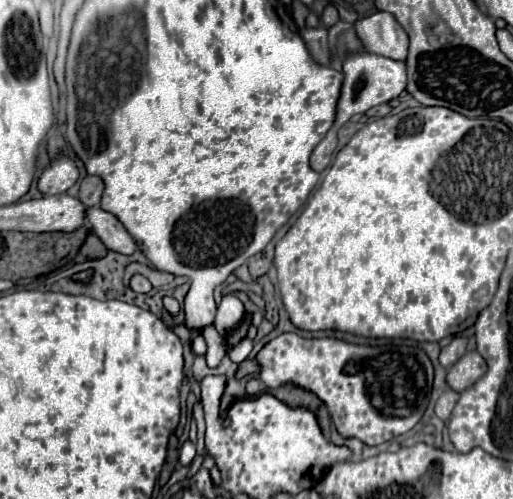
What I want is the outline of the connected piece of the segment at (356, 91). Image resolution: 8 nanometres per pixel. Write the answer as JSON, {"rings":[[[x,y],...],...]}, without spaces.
{"rings":[[[347,54],[343,62],[343,74],[345,74],[345,80],[337,102],[337,122],[333,130],[343,126],[355,112],[367,112],[373,106],[395,100],[407,88],[405,62],[391,60],[377,54]]]}

